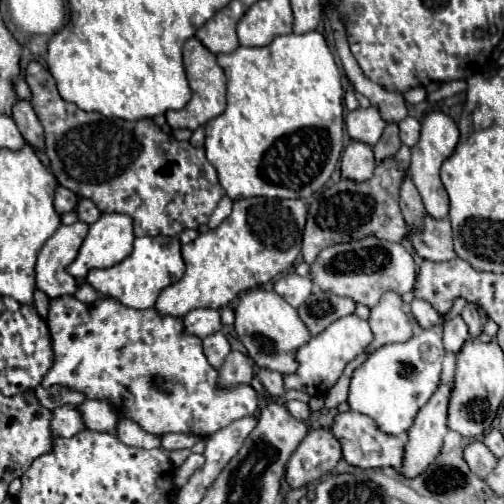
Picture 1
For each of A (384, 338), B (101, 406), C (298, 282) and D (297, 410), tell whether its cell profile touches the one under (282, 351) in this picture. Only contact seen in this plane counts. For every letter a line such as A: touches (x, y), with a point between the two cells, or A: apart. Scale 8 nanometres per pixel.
A: apart
B: apart
C: touches (283, 298)
D: apart

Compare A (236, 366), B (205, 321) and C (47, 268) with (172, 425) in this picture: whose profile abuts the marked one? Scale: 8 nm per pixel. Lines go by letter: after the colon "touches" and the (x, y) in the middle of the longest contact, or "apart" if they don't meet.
A: touches (227, 389)
B: touches (187, 333)
C: touches (62, 296)

